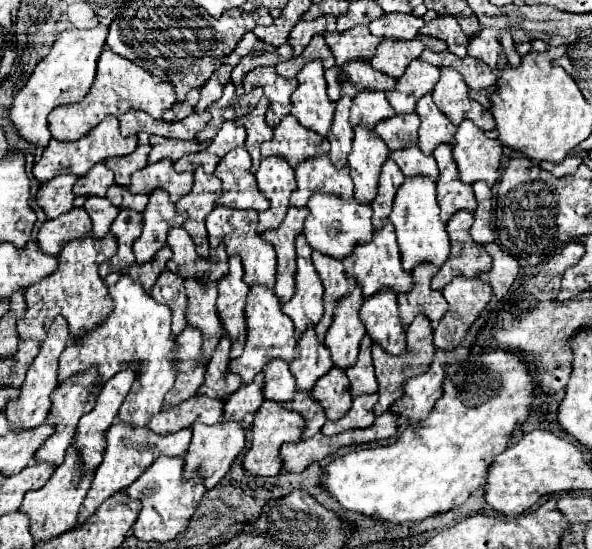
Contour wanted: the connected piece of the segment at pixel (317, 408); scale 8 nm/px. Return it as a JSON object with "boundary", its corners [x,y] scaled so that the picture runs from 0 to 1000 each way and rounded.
{"boundary":[[[507,710],[507,714],[500,714],[497,729],[480,732],[476,740],[486,743],[486,747],[497,747],[497,750],[507,750],[514,758],[514,765],[520,765],[520,780],[514,783],[510,798],[520,798],[520,794],[530,794],[534,787],[541,787],[544,772],[551,769],[547,743],[527,725],[524,714],[510,714]]]}

